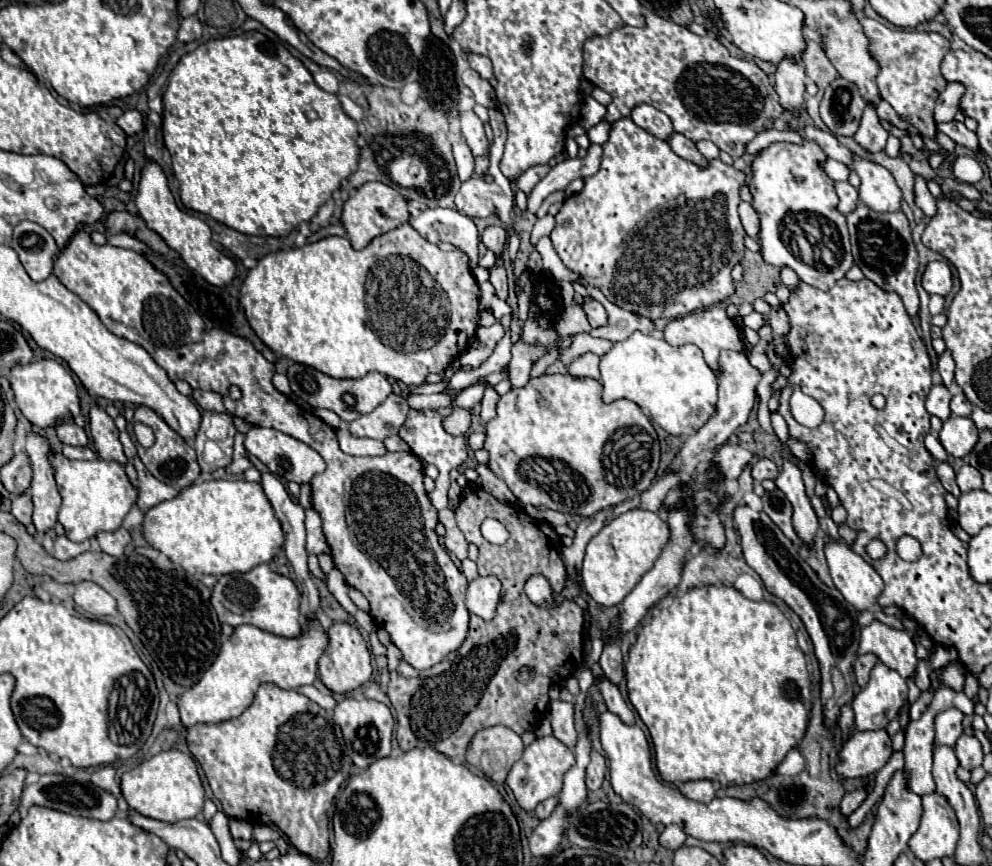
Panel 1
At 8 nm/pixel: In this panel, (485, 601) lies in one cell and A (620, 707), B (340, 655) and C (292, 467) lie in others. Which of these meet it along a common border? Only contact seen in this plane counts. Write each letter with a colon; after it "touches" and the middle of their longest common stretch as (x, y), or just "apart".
A: apart
B: apart
C: apart

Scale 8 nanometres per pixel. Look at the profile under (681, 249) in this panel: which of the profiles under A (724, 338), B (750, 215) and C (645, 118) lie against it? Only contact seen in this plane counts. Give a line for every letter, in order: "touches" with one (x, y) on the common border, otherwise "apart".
A: touches (695, 311)
B: touches (740, 218)
C: touches (647, 130)

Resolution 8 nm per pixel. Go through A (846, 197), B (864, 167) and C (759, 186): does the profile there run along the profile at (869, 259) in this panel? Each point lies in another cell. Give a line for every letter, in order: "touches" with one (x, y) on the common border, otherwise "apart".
A: touches (853, 209)
B: touches (876, 210)
C: touches (848, 235)

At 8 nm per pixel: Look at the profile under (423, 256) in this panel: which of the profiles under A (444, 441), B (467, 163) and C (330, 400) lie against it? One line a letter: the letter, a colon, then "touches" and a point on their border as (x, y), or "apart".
A: apart
B: apart
C: touches (337, 377)

